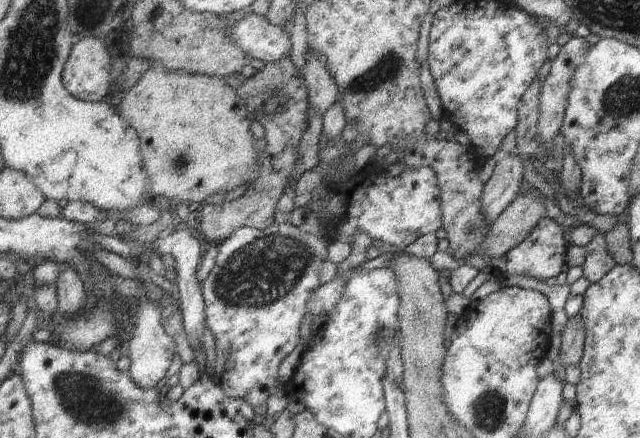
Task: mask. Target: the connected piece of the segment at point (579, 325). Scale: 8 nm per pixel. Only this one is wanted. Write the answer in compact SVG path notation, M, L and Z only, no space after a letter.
M578 313L570 318L561 333L560 362L563 365L578 365L584 354L586 323Z

